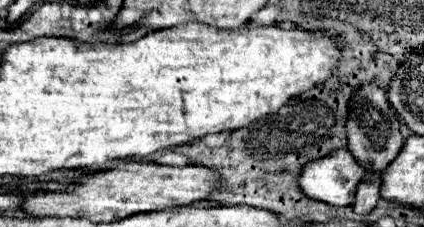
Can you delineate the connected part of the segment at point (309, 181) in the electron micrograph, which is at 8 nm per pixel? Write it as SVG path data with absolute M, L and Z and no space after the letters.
M339 149L305 165L299 185L307 197L343 207L353 205L355 187L363 175L365 171L357 165L351 151Z

